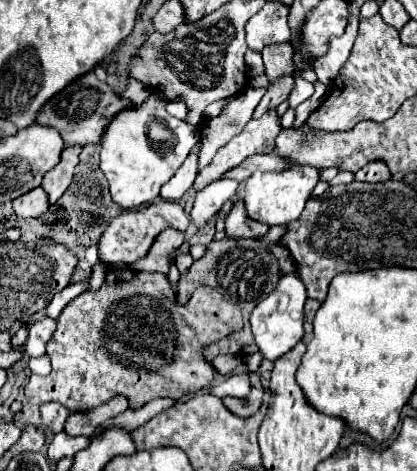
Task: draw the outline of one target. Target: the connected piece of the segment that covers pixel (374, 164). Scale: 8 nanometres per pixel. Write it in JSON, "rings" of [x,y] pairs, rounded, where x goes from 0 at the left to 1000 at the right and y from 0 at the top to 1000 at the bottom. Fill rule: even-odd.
{"rings":[[[887,342],[863,363],[849,367],[849,380],[854,384],[882,384],[882,389],[926,384],[926,380],[935,380],[935,363],[930,363],[926,346],[916,346],[916,342]]]}

